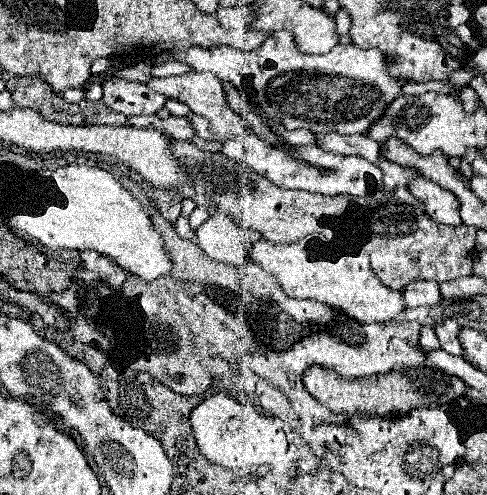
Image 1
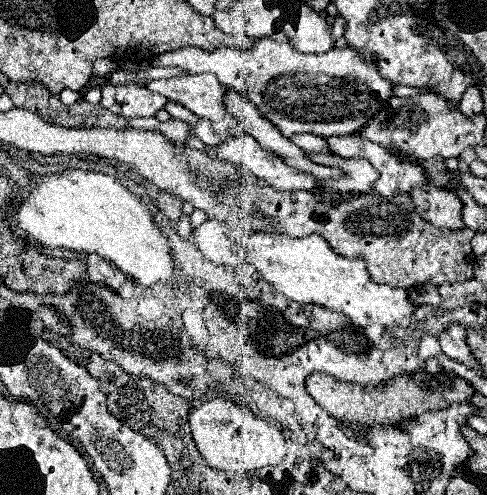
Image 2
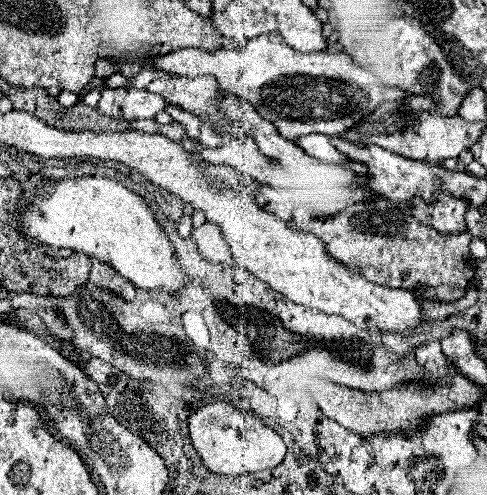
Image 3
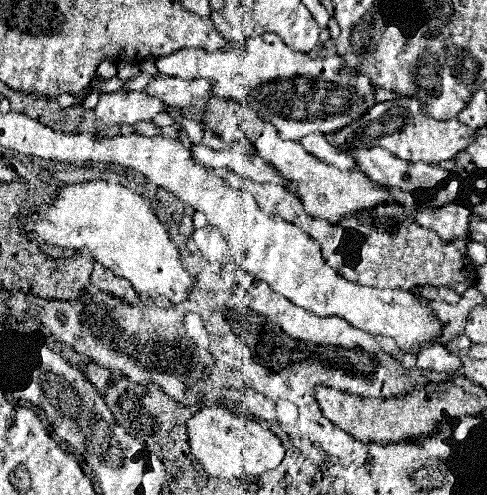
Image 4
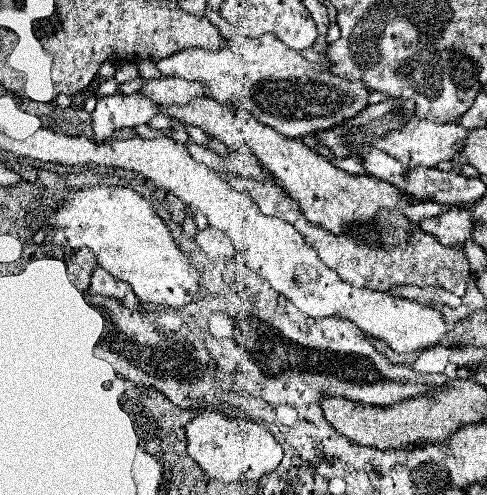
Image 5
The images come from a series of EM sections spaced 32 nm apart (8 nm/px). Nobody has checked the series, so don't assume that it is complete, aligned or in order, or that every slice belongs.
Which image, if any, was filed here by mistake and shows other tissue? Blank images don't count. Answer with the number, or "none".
none

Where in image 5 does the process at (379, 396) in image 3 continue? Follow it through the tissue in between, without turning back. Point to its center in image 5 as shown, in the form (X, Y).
(433, 415)

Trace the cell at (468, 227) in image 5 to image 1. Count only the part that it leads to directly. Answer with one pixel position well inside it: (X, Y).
(440, 203)

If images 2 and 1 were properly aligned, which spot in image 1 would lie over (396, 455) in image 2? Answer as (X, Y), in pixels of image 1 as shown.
(396, 455)

